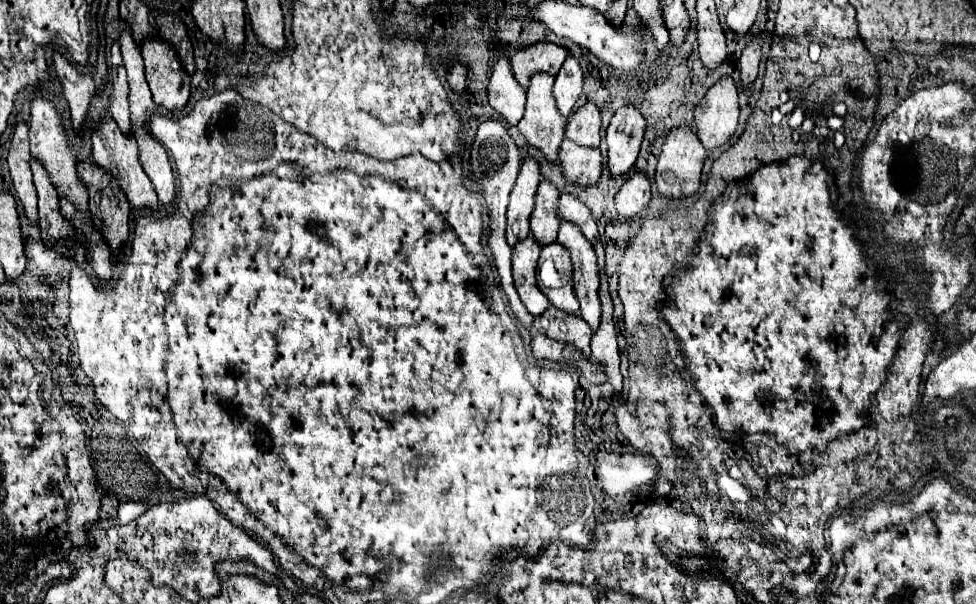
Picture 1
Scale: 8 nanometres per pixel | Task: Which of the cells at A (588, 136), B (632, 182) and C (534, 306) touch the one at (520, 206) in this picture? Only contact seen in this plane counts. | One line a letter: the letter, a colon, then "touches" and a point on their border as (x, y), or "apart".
A: apart
B: apart
C: touches (521, 241)

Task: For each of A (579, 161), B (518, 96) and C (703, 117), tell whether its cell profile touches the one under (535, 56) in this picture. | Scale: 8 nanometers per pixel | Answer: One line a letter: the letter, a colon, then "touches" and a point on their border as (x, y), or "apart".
A: apart
B: touches (514, 76)
C: apart

